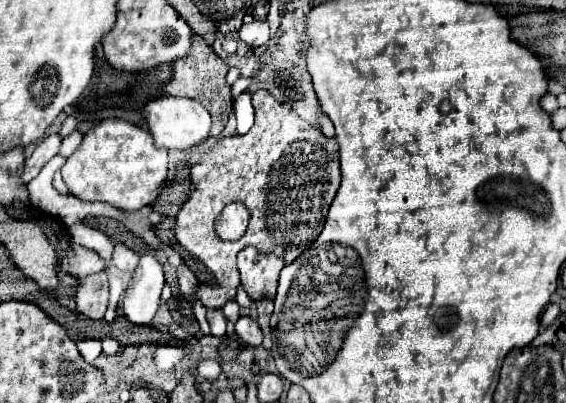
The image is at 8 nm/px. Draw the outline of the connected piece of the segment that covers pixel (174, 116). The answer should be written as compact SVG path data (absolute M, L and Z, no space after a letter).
M158 96L144 106L144 118L148 130L154 138L154 144L166 150L180 150L186 152L190 148L200 146L210 132L210 114L202 104L190 98L176 98L176 96Z

